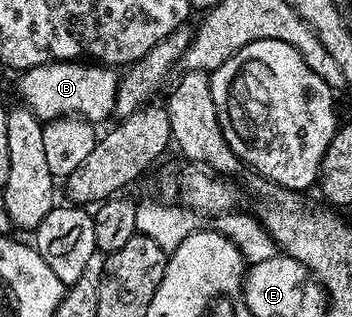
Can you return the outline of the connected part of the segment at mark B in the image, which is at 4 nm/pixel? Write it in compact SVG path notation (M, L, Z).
M84 60L74 62L47 62L23 71L20 78L20 98L41 120L79 116L93 124L103 118L112 118L116 109L118 74L103 64L89 64Z

